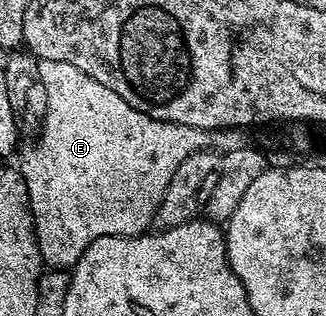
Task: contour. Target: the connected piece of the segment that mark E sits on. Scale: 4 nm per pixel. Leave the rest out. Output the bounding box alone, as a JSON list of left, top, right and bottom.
[19,60,253,270]

